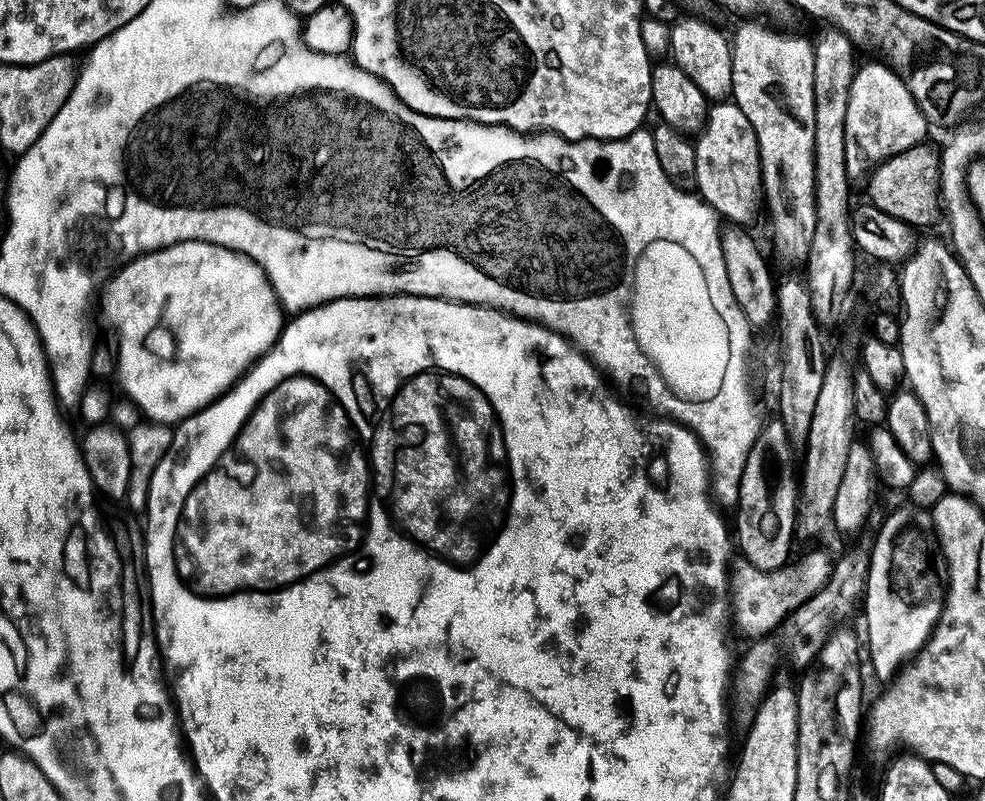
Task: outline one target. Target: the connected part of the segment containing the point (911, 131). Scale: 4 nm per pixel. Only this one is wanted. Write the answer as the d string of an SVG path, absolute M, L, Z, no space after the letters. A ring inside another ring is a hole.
M884 62L861 63L857 67L853 74L853 84L849 88L849 106L846 111L845 150L848 155L846 170L850 177L867 177L877 164L925 143L929 139L928 128L930 128L930 121L924 117L918 102L912 97L907 79L897 69Z

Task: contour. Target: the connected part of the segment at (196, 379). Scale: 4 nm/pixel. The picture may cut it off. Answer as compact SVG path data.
M182 242L169 248L160 248L156 252L146 252L143 256L137 256L135 260L115 269L114 275L107 281L102 295L98 300L98 308L104 311L108 324L118 332L116 338L116 376L120 379L120 388L125 397L131 400L141 413L151 423L179 425L181 420L200 412L207 404L213 404L219 396L223 396L264 353L272 349L280 337L280 331L286 323L286 313L280 306L280 300L272 288L272 283L258 265L241 252L235 252L229 248L223 248L210 242Z

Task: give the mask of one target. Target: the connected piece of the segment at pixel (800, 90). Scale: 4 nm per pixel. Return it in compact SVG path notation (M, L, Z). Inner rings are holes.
M744 22L736 33L731 33L730 43L732 46L732 94L731 99L750 118L750 126L754 126L754 134L758 138L760 147L760 182L762 196L768 200L768 212L772 215L772 228L776 231L776 248L788 260L807 261L808 252L811 250L811 242L814 241L814 228L817 225L817 211L815 209L815 47L813 41L804 36L783 36L772 28L767 28L764 22Z

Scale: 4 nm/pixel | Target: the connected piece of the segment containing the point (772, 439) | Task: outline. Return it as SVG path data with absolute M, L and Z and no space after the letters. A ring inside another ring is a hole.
M775 420L770 424L765 423L761 427L761 432L756 438L750 454L747 456L746 469L737 488L739 490L739 502L736 507L736 524L734 520L734 532L736 535L737 549L742 553L741 557L760 572L769 574L775 573L774 570L780 569L788 560L792 548L792 538L796 536L796 514L799 507L800 486L798 476L794 474L792 467L788 466L788 459L792 452L787 447L790 444L790 437L783 421Z

